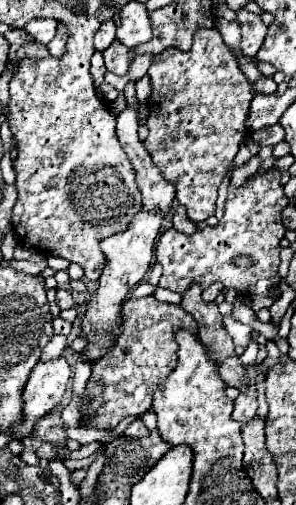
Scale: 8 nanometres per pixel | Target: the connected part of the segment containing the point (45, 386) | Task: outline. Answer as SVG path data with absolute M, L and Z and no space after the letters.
M56 357L50 361L38 361L30 373L30 379L24 387L24 425L16 427L16 435L28 435L34 419L56 409L68 389L70 383L70 365L64 357Z

